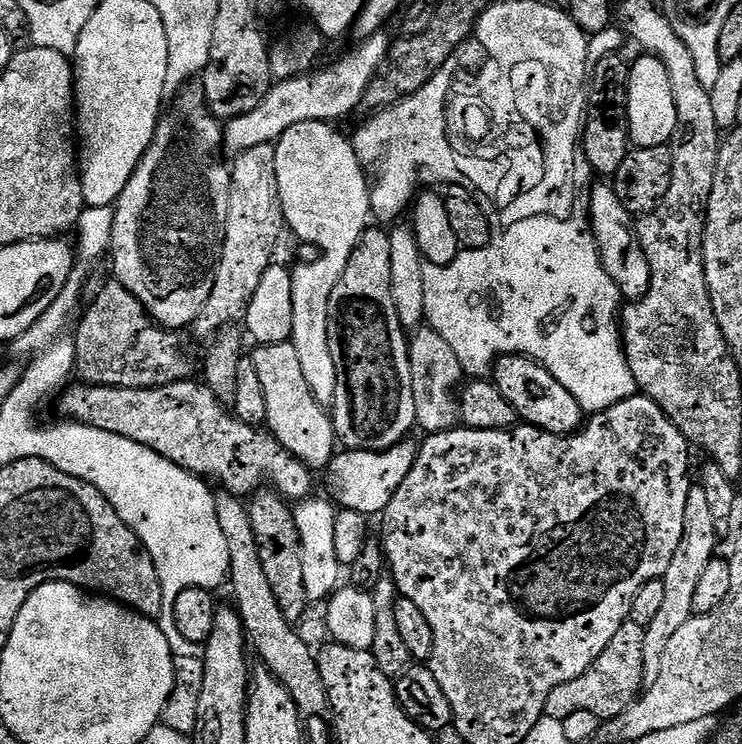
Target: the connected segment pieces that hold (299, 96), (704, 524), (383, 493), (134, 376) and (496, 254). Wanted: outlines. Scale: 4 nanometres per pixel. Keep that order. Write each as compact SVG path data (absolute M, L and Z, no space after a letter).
M381 30L375 32L373 36L361 39L359 41L360 45L349 56L342 57L337 64L332 64L329 68L322 69L323 67L321 67L319 70L313 70L305 75L291 76L289 80L273 83L272 89L266 94L266 98L262 98L262 102L254 110L250 110L250 114L242 114L223 125L223 151L225 153L229 152L229 157L235 158L254 146L276 144L288 127L295 126L300 122L306 122L307 120L338 122L336 120L350 115L355 108L359 109L363 105L364 95L370 86L370 82L376 77L376 71L382 67L384 59L387 58L389 50L392 49L393 37L388 37L386 33L387 31Z
M693 486L686 498L686 522L682 530L682 542L678 542L678 550L674 550L674 559L670 561L670 566L666 566L666 574L662 578L666 586L662 607L659 608L654 622L650 622L644 630L646 634L645 685L658 682L658 670L662 670L662 654L666 650L666 645L670 642L672 635L692 619L694 593L706 566L710 566L710 562L717 555L716 543L718 543L718 537L714 530L714 518L710 505L706 499L706 490L702 486Z
M411 442L395 444L384 452L337 451L323 473L324 484L329 492L327 495L341 509L357 511L367 518L379 517L390 502L390 498L394 498L398 486L406 482L406 474L410 474L414 466L417 451L417 445L415 443L412 445Z
M109 282L96 301L83 309L76 328L74 372L86 384L111 388L157 388L179 380L193 379L192 360L184 353L184 344L175 331L162 328L147 310L126 290Z
M559 196L556 204L556 219L541 219L536 214L528 220L521 220L520 224L512 224L512 236L504 236L504 240L492 240L491 245L486 248L469 248L462 250L456 255L456 264L464 264L464 276L456 276L458 270L456 264L447 264L446 266L434 266L425 263L423 277L423 289L426 290L426 310L424 318L427 327L434 329L442 338L446 338L447 344L454 349L454 354L458 354L458 362L462 362L465 373L472 378L484 378L491 373L497 359L502 356L526 355L530 359L538 361L578 402L584 407L585 413L595 414L622 402L626 398L637 395L636 379L626 362L626 354L622 343L622 328L618 323L618 317L622 312L622 297L620 287L606 274L602 266L600 251L596 245L596 239L592 233L592 226L588 223L588 217L583 211L568 212L568 198Z

